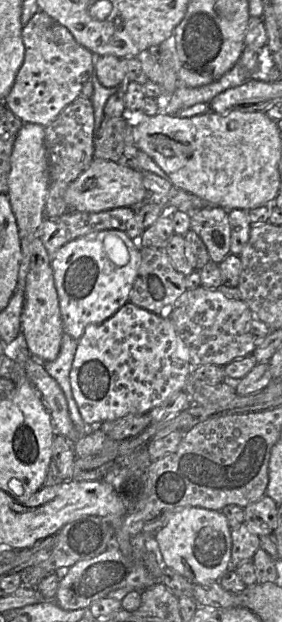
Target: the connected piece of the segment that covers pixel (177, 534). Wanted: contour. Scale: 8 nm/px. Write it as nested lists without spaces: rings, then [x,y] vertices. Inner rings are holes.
[[[189,506],[176,511],[155,537],[166,566],[194,584],[212,584],[231,567],[231,531],[221,511]]]

